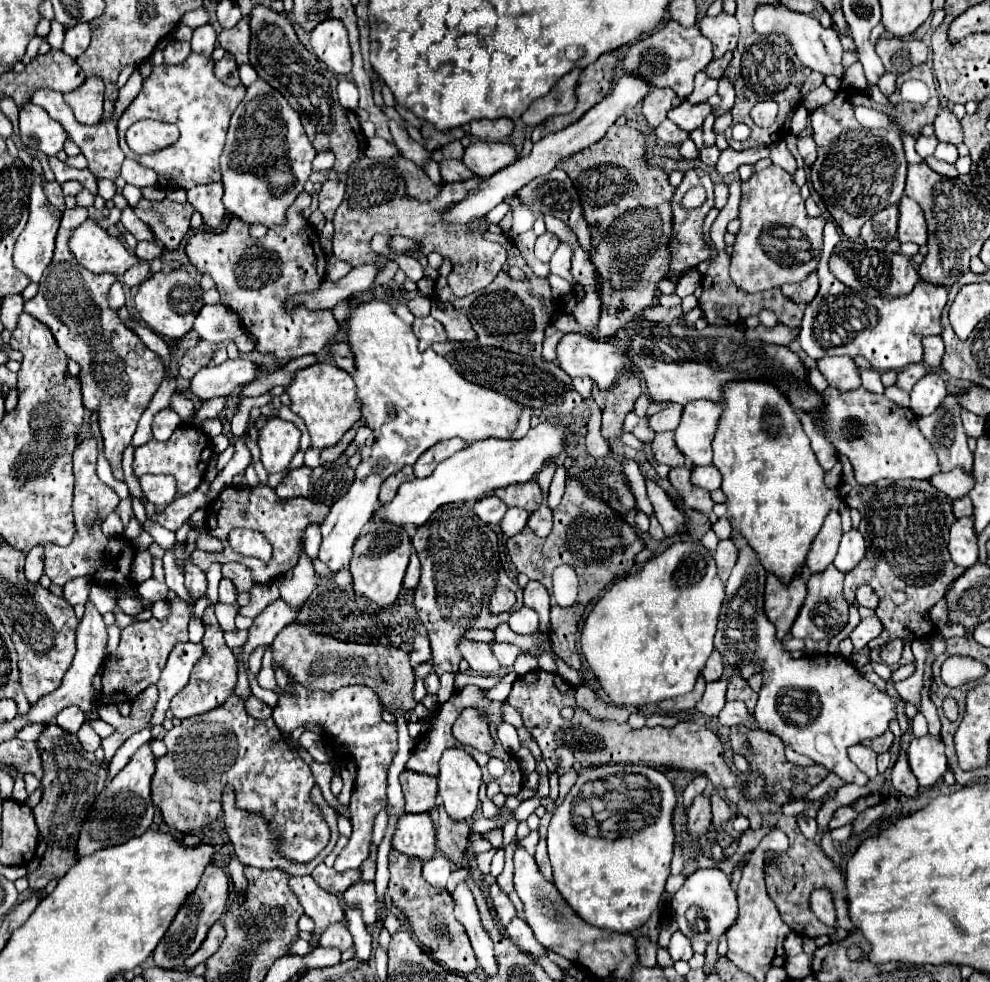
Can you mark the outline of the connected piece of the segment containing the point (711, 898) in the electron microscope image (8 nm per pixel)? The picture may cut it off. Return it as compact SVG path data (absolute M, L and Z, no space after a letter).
M719 867L697 869L691 873L671 901L671 917L677 921L681 933L685 933L689 939L719 939L737 919L737 899L729 877Z

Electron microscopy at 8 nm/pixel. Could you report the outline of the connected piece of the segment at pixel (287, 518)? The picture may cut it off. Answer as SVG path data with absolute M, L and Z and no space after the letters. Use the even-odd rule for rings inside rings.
M265 485L247 487L247 489L227 487L209 505L209 511L207 511L207 523L211 525L209 533L223 543L223 551L221 553L201 553L201 551L195 551L195 553L191 553L191 561L193 561L193 565L201 567L203 571L207 571L207 567L213 565L213 563L221 563L221 565L231 563L231 561L243 563L243 565L247 565L251 569L251 575L253 575L255 583L269 583L275 577L279 577L281 573L287 573L297 563L297 559L299 559L299 539L303 535L303 529L309 523L321 523L321 519L325 519L327 513L329 513L329 507L325 507L325 503L317 503L317 501L311 501L311 499L305 499L305 497L277 499L275 491L271 487L265 487ZM241 511L247 513L247 515L241 517ZM235 527L247 527L247 529L261 531L269 539L269 543L273 545L273 557L269 561L269 567L267 567L267 563L263 563L259 559L239 557L237 553L233 553L229 549L227 535Z

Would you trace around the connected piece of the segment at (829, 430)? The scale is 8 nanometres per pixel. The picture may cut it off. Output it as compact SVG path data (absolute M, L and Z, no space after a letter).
M829 387L823 391L823 405L817 415L815 427L833 443L837 453L851 461L859 485L871 485L879 479L929 479L929 475L939 473L937 455L919 433L913 411L897 407L885 395L875 395L865 387L845 393Z

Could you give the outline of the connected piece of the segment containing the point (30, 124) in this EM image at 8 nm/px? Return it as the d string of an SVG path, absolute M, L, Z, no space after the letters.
M25 103L19 109L19 131L21 141L27 147L39 149L47 155L57 155L67 137L61 123L53 121L43 107L33 103Z

